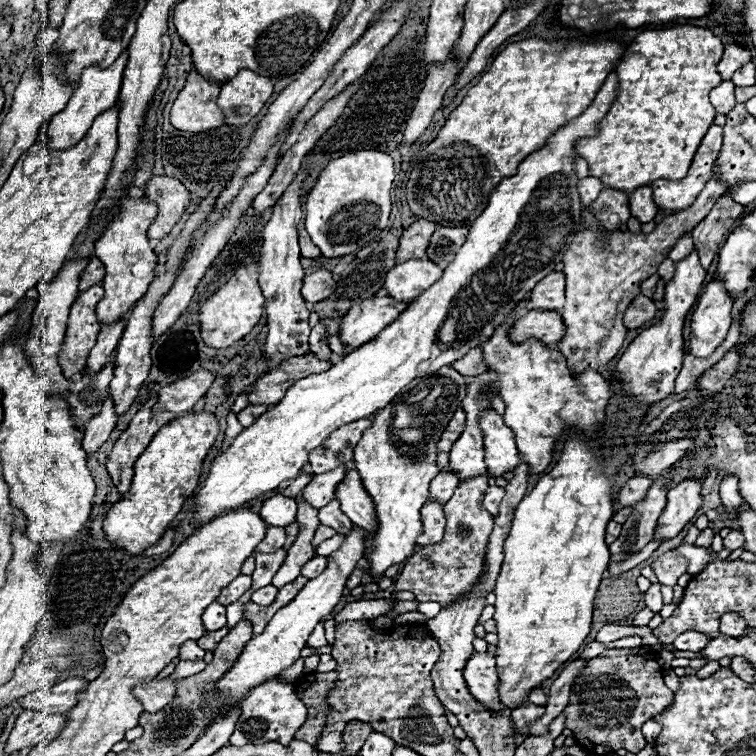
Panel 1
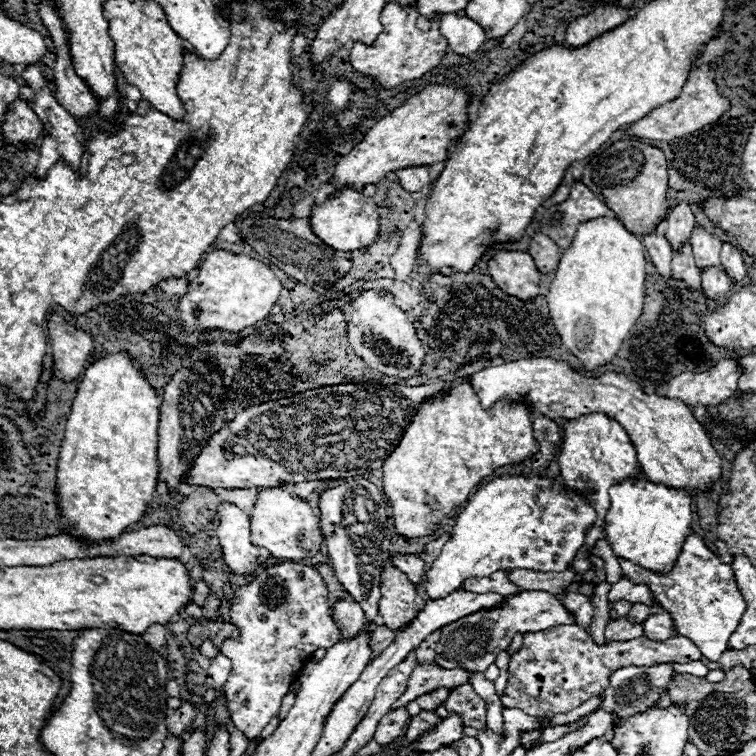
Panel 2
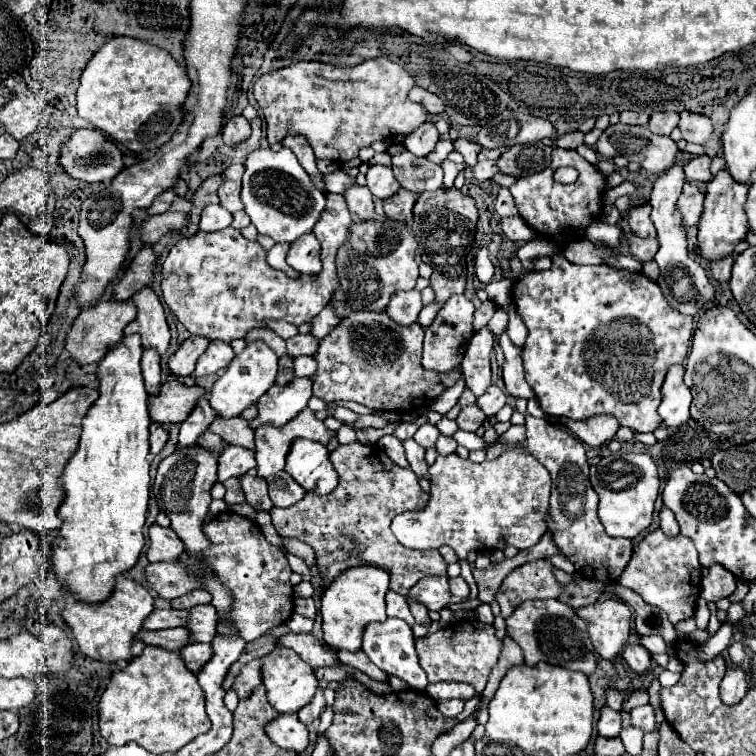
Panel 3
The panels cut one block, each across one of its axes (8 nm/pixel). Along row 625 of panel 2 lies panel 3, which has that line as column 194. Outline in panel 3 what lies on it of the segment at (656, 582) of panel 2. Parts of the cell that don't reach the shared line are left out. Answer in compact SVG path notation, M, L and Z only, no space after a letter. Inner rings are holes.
M146 646L138 658L132 658L124 670L116 670L106 686L100 704L98 704L98 726L100 734L112 746L124 746L128 742L138 742L152 754L162 752L176 752L192 742L196 736L208 732L210 720L204 710L204 692L198 686L196 674L190 672L178 652L160 648L160 646Z

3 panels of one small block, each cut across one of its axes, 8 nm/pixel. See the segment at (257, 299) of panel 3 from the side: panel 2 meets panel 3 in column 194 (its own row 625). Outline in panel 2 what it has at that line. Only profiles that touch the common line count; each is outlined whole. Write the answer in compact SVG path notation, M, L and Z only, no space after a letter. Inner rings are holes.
M290 560L258 568L256 574L234 592L230 624L240 628L240 636L226 638L220 646L222 654L232 660L232 672L222 688L226 692L228 710L236 728L248 740L252 740L260 736L260 732L272 720L272 716L278 714L282 696L288 692L290 684L298 678L296 672L300 672L300 668L312 658L314 650L330 648L332 644L336 644L336 640L340 638L340 630L336 628L330 616L328 590L318 570L312 566L304 566L302 562L290 562Z

